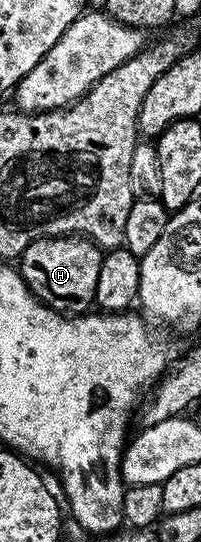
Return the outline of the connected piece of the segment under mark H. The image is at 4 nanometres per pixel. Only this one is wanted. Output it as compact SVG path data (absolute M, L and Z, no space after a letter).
M41 237L21 252L19 272L31 292L49 308L57 313L80 315L97 296L102 256L103 250L88 237Z

